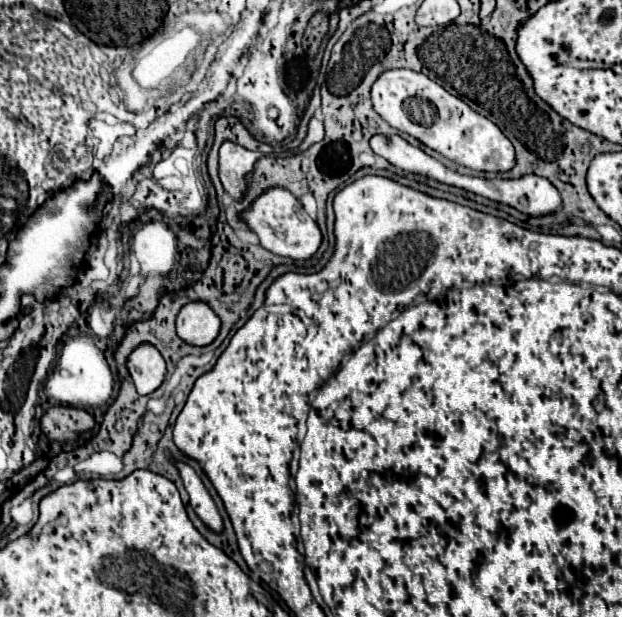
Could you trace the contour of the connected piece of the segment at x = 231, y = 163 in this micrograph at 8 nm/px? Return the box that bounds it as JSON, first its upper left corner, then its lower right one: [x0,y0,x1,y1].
[220,140,262,200]

